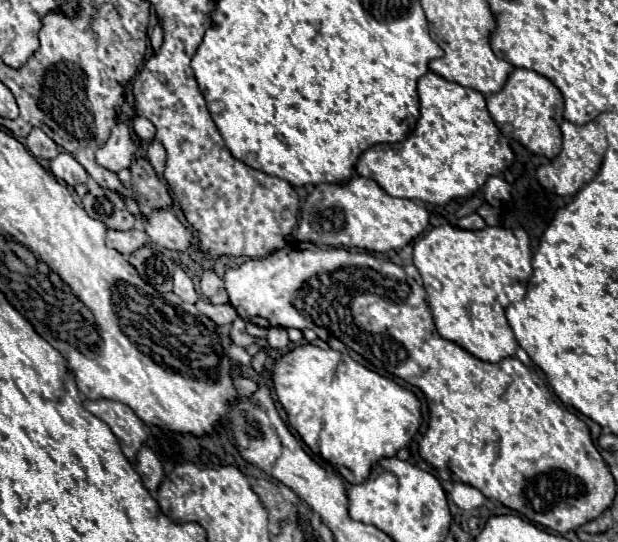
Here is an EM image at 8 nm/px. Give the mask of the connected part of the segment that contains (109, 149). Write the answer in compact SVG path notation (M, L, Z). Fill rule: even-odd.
M117 124L105 142L103 148L95 152L95 160L99 166L119 172L123 168L129 168L135 158L135 144L131 142L131 130L127 124Z

